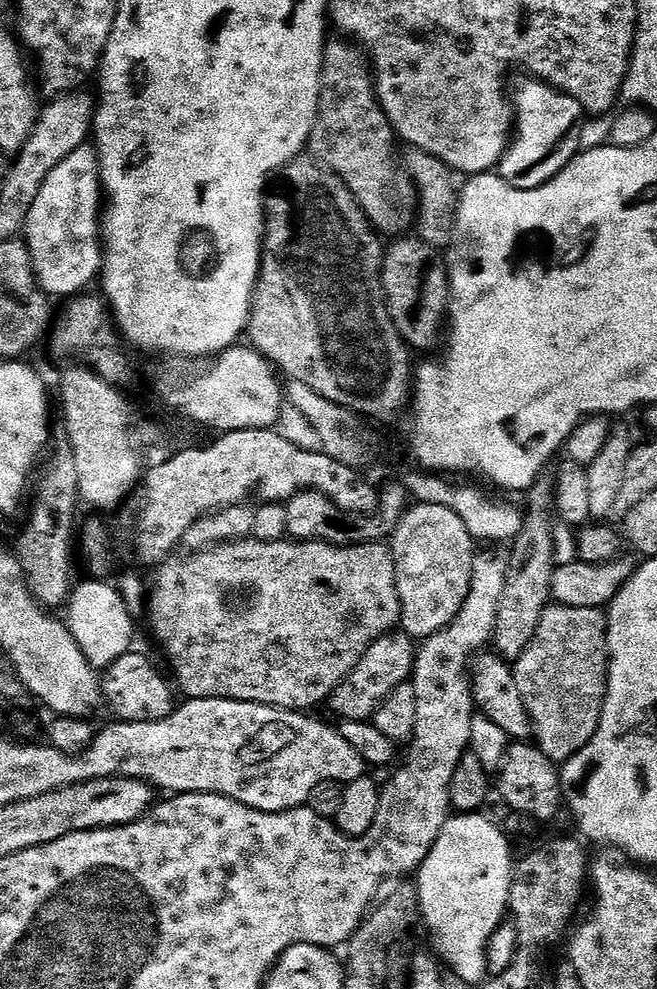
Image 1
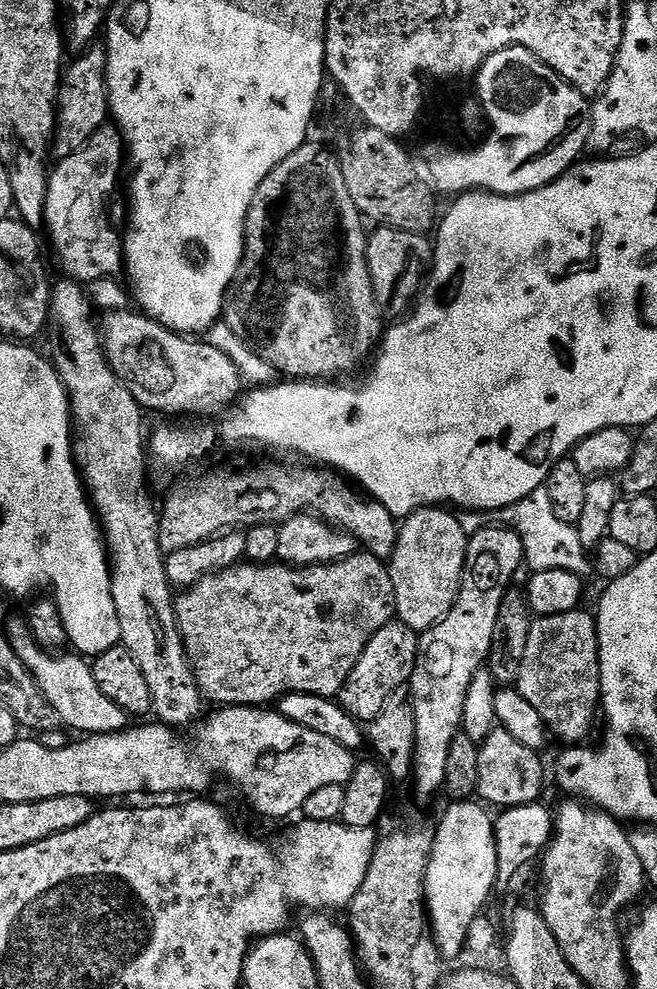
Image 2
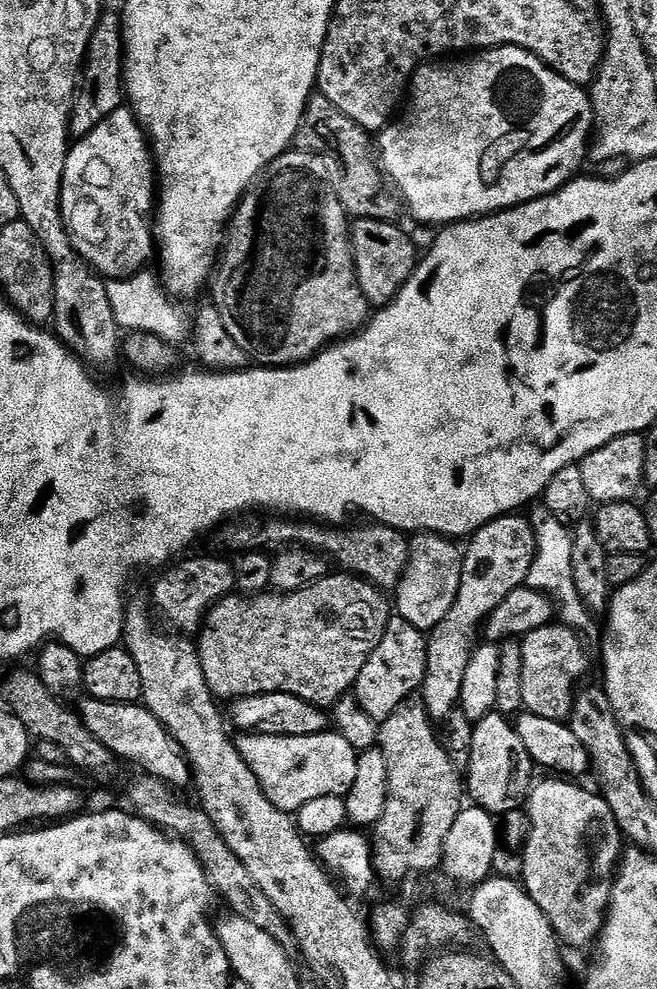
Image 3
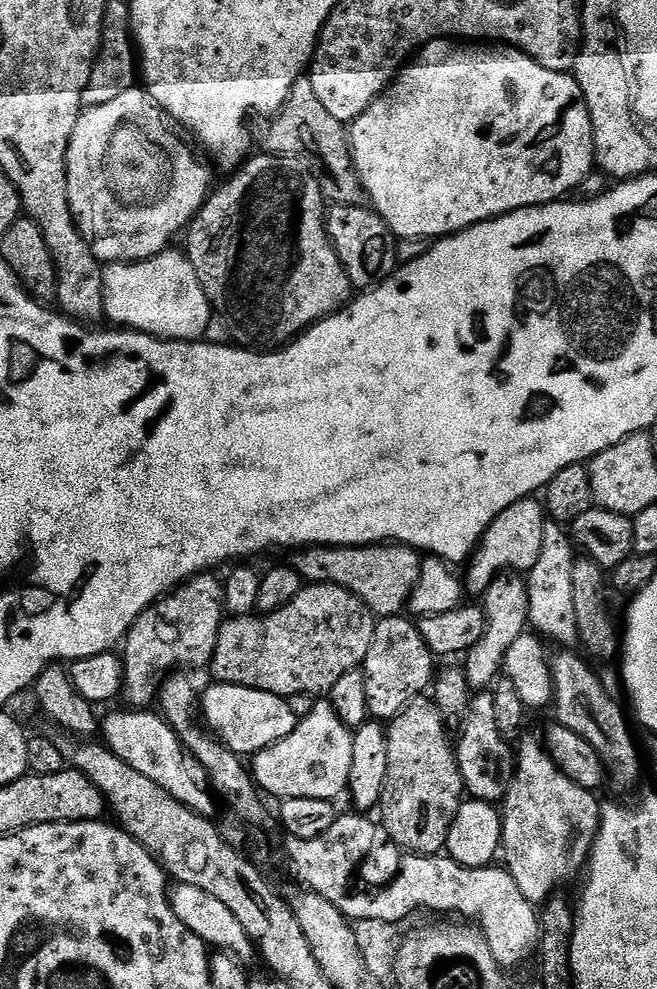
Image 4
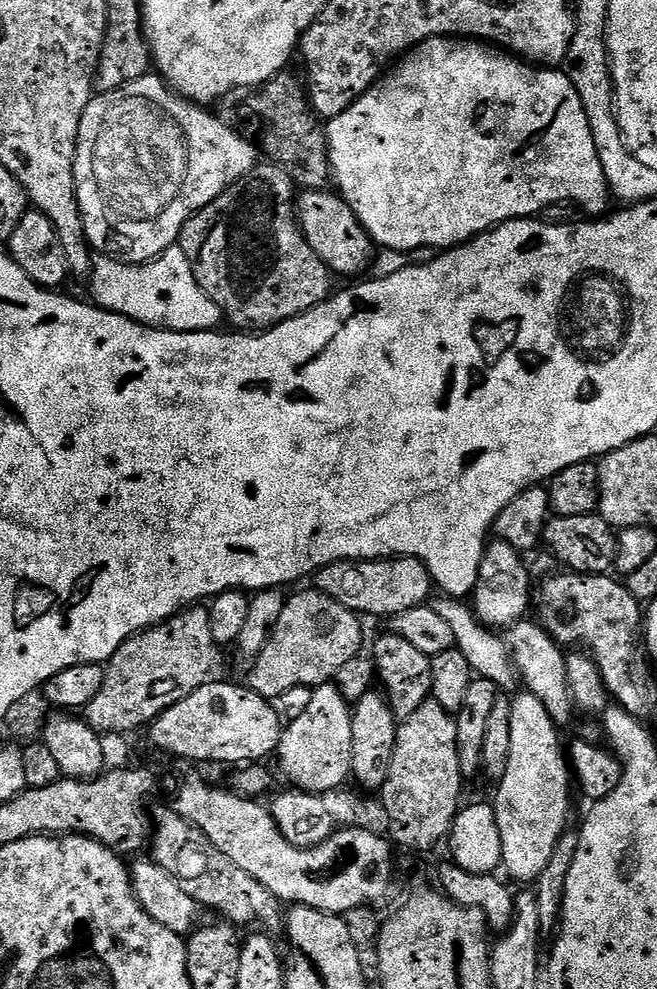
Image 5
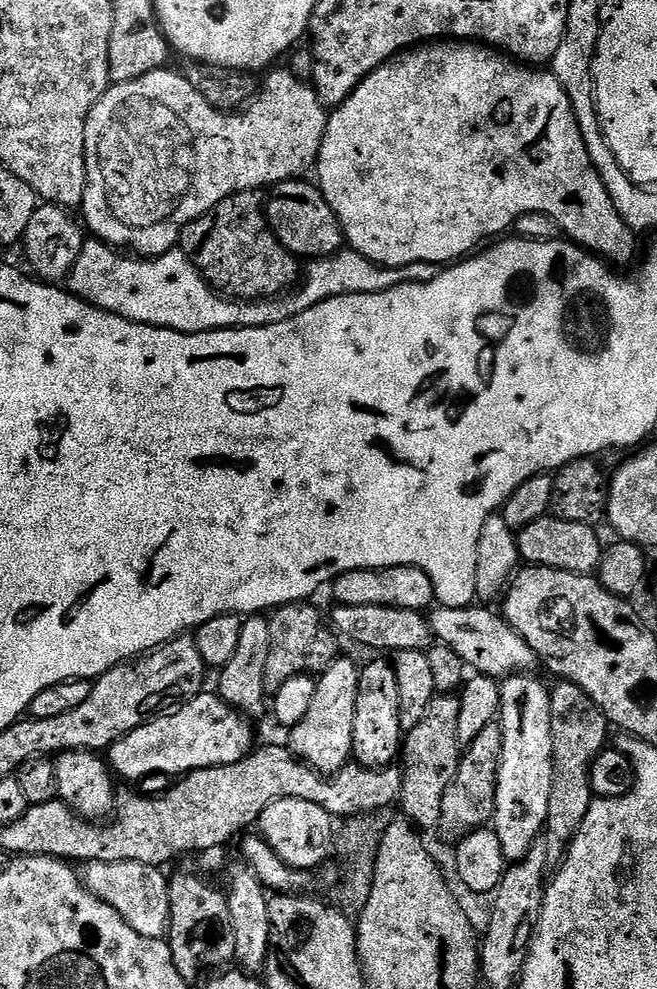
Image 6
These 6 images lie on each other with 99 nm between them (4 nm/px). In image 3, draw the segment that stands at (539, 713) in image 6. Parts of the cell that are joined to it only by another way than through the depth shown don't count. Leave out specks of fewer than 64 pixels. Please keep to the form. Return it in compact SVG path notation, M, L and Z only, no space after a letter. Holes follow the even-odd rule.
M548 778L533 783L526 801L527 836L522 845L524 852L524 880L522 886L538 902L538 910L546 914L550 926L556 931L561 945L572 948L588 948L597 943L608 904L612 901L612 881L616 879L618 865L622 859L622 837L620 827L610 814L603 796L595 791L579 788L579 783L564 778Z

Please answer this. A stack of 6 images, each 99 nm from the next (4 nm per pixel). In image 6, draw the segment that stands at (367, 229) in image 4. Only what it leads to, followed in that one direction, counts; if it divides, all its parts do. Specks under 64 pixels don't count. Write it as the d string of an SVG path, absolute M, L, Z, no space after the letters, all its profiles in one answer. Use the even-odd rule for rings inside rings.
M304 178L284 180L267 193L268 226L275 232L281 246L297 258L332 256L345 247L344 231L319 187L315 183L307 184L306 181Z

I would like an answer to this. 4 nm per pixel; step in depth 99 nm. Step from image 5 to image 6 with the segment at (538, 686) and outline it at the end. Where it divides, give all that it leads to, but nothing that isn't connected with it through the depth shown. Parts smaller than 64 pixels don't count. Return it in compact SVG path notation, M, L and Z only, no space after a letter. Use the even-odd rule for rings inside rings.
M469 606L466 608L441 608L433 607L427 613L428 624L432 628L432 635L439 643L450 646L450 650L454 650L454 654L458 654L458 658L462 658L462 662L473 673L482 676L491 676L493 680L503 681L509 676L517 674L528 674L533 671L532 667L537 667L538 657L536 651L528 645L522 638L522 634L518 634L505 621L503 615L499 611L491 612L488 606Z

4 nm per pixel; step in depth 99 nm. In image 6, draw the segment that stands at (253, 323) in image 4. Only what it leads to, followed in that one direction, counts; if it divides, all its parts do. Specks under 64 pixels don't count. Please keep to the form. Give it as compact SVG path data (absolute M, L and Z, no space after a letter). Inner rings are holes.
M259 191L239 192L218 202L218 206L186 225L178 248L211 287L236 302L279 297L302 276L302 268L296 265L299 264L297 257L281 246L269 228L266 200Z

